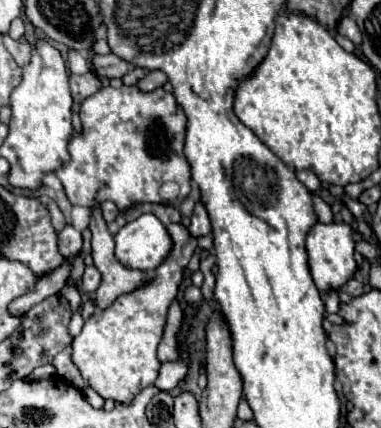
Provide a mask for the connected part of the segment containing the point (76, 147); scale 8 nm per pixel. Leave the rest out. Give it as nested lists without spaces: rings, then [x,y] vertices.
[[[105,86],[81,102],[79,116],[83,130],[75,134],[69,142],[71,160],[55,170],[57,178],[65,186],[71,204],[91,208],[95,202],[111,200],[117,204],[119,210],[125,210],[133,202],[163,202],[159,196],[159,188],[165,182],[177,182],[181,186],[181,192],[173,204],[179,206],[183,202],[183,198],[191,190],[191,166],[183,154],[187,116],[173,100],[173,94],[165,92],[163,88],[155,88],[153,92],[141,92],[137,86]]]

